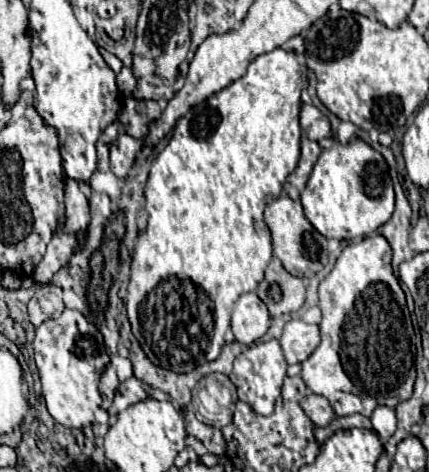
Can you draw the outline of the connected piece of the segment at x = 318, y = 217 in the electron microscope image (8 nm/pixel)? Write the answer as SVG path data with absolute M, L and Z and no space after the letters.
M352 139L348 145L334 141L330 149L320 153L300 201L308 221L326 239L366 237L386 225L394 211L394 189L388 165L384 157L362 139Z

